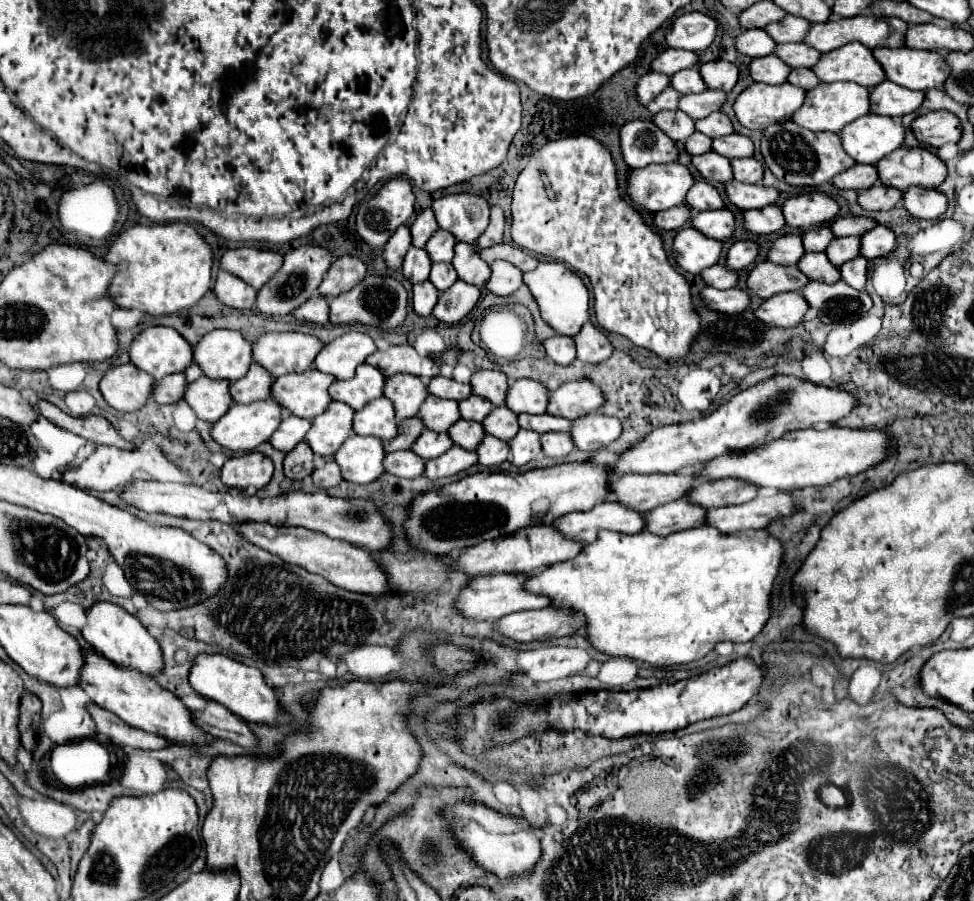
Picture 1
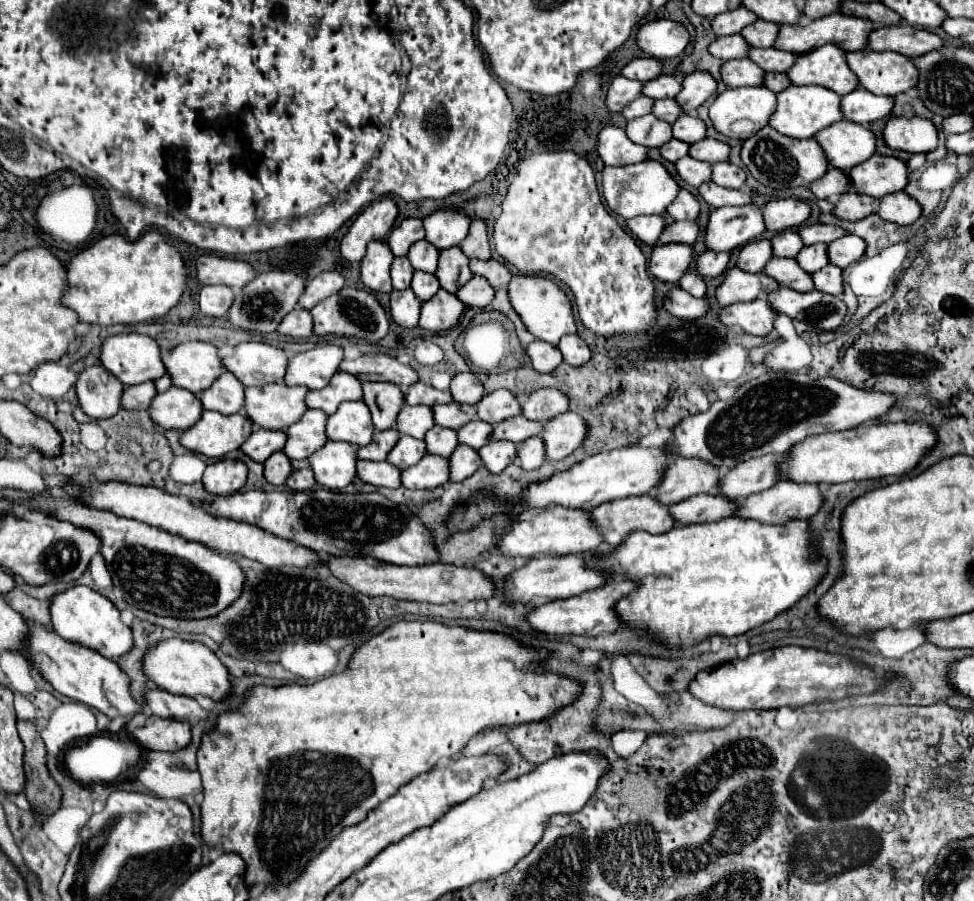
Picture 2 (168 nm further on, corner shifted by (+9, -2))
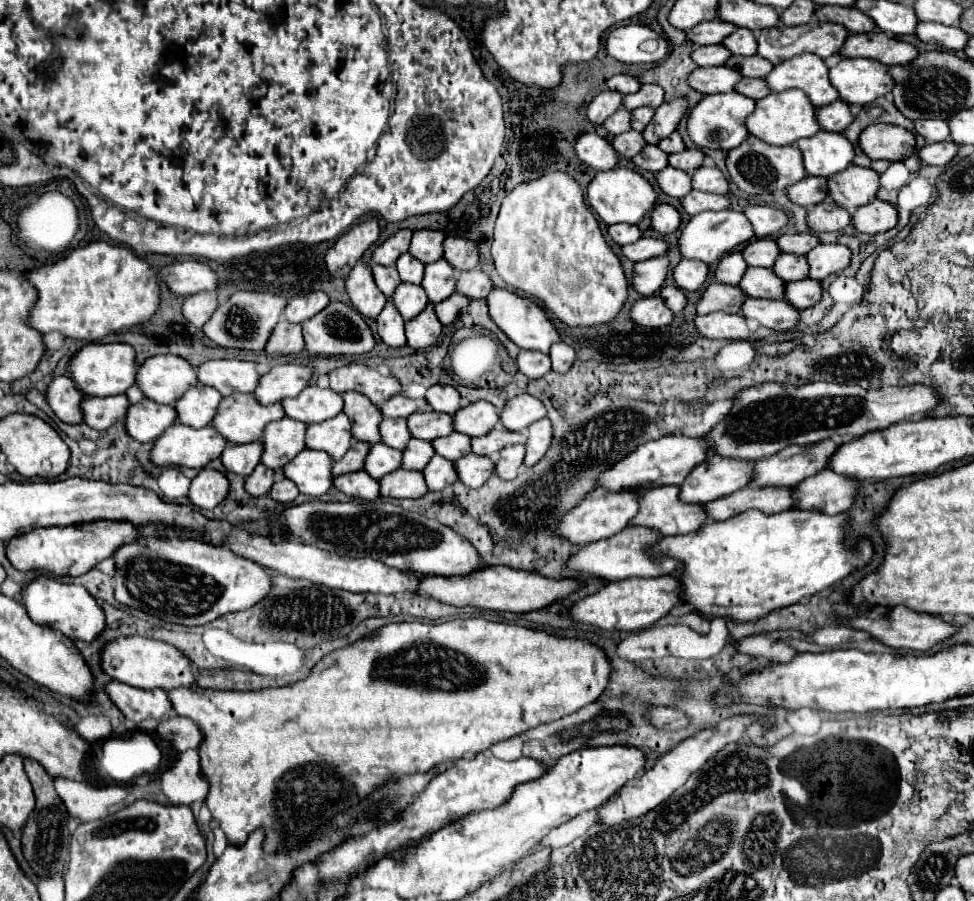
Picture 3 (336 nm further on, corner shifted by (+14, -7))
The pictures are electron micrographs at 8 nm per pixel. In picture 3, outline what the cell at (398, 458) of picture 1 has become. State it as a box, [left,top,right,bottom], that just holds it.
[334,470,380,500]

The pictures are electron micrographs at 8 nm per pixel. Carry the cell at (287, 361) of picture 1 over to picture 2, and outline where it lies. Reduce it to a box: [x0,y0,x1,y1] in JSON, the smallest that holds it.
[223,341,289,387]

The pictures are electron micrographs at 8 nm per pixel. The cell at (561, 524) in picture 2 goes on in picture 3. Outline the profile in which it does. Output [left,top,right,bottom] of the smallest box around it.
[556,490,642,544]

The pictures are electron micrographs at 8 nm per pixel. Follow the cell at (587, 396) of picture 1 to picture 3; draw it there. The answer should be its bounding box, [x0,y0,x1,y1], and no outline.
[500,394,546,432]

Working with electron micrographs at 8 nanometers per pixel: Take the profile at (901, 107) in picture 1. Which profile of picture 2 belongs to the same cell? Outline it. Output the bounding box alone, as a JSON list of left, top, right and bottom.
[841,87,895,125]

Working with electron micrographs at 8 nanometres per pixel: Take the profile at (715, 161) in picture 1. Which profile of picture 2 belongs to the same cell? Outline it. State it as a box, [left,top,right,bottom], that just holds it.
[675,157,711,187]

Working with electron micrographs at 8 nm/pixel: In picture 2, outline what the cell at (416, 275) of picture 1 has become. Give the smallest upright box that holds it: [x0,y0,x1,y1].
[391,257,413,289]

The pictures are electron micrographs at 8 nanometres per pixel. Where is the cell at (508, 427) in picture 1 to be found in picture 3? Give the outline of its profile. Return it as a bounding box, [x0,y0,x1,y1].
[432,432,470,460]

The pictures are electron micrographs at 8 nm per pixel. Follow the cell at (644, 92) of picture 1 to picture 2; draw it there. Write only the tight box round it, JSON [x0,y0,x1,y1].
[607,75,643,111]

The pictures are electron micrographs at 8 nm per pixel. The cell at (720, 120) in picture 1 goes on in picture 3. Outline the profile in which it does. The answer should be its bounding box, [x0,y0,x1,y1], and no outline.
[658,132,684,154]

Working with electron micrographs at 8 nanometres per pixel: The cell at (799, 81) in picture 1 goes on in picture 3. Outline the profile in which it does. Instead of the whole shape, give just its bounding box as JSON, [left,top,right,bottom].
[734,78,770,100]

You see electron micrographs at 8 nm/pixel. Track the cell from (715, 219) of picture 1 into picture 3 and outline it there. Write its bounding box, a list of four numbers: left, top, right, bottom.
[622,238,668,262]

